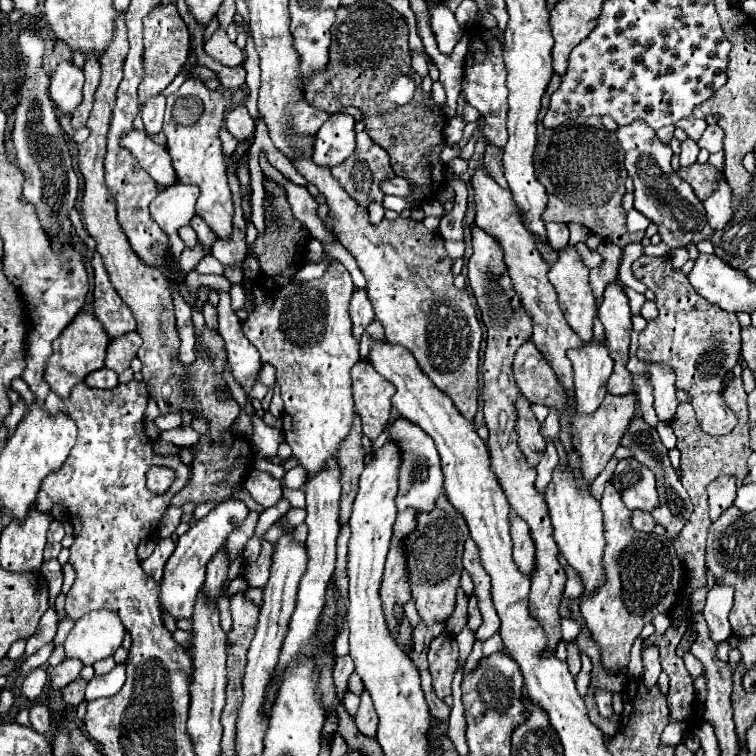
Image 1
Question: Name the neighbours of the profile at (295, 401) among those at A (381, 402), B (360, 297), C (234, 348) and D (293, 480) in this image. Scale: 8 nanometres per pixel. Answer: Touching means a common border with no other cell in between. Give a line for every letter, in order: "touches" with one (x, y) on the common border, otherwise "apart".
A: touches (351, 386)
B: touches (350, 316)
C: touches (251, 342)
D: touches (305, 469)

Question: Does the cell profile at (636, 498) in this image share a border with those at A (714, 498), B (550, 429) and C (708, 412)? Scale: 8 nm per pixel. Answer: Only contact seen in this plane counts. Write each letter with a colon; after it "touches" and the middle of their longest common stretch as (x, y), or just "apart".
A: apart
B: apart
C: apart

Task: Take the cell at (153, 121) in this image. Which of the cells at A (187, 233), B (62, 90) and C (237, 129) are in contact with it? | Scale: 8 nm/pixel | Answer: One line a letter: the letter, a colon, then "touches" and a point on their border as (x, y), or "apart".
A: apart
B: apart
C: apart

